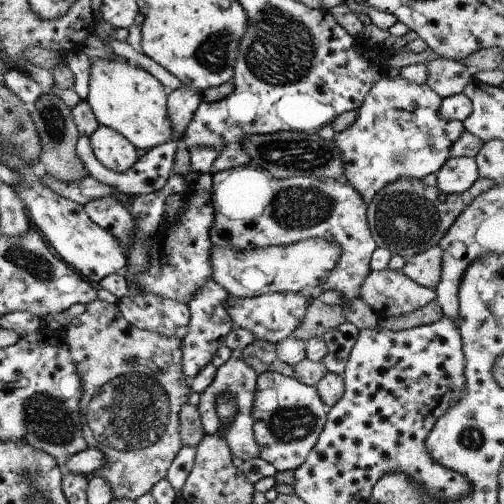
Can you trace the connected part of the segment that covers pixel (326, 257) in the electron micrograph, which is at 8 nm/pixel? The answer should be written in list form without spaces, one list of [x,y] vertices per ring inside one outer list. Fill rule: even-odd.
[[[310,237],[286,246],[272,245],[249,251],[238,251],[234,247],[211,246],[211,278],[223,286],[229,295],[238,299],[257,297],[266,293],[300,293],[311,301],[324,291],[320,286],[338,264],[341,248],[331,240]]]

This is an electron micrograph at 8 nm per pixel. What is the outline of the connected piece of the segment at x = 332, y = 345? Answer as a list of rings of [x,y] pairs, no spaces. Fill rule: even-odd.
[[[348,321],[335,329],[330,329],[320,337],[328,344],[328,354],[321,361],[330,373],[343,374],[358,333],[359,328]]]

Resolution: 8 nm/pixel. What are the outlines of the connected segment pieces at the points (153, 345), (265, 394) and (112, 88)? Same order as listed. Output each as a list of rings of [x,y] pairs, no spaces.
[[[96,299],[86,305],[86,311],[82,315],[74,317],[66,330],[66,342],[68,343],[70,354],[73,362],[76,363],[80,380],[82,381],[80,407],[80,420],[84,438],[87,445],[94,448],[99,448],[105,454],[105,466],[96,472],[96,475],[102,477],[107,483],[111,484],[114,499],[132,499],[135,501],[143,494],[150,493],[152,487],[167,476],[168,468],[172,464],[174,457],[183,447],[183,442],[179,433],[179,412],[181,408],[188,402],[191,388],[190,383],[185,380],[182,374],[181,360],[183,357],[182,344],[176,337],[167,337],[152,331],[143,331],[135,326],[132,326],[122,316],[120,309],[114,303],[107,303]]]
[[[274,370],[258,375],[252,407],[253,435],[260,447],[259,456],[280,472],[295,471],[304,464],[319,439],[329,409],[315,387]]]
[[[118,57],[89,61],[89,92],[85,100],[100,125],[117,130],[141,153],[171,140],[164,85],[146,69]]]

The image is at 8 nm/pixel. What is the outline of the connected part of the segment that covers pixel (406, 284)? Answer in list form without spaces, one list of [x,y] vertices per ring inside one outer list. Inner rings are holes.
[[[401,270],[372,271],[361,286],[360,298],[369,304],[379,320],[414,312],[437,297],[435,289],[423,287]]]

